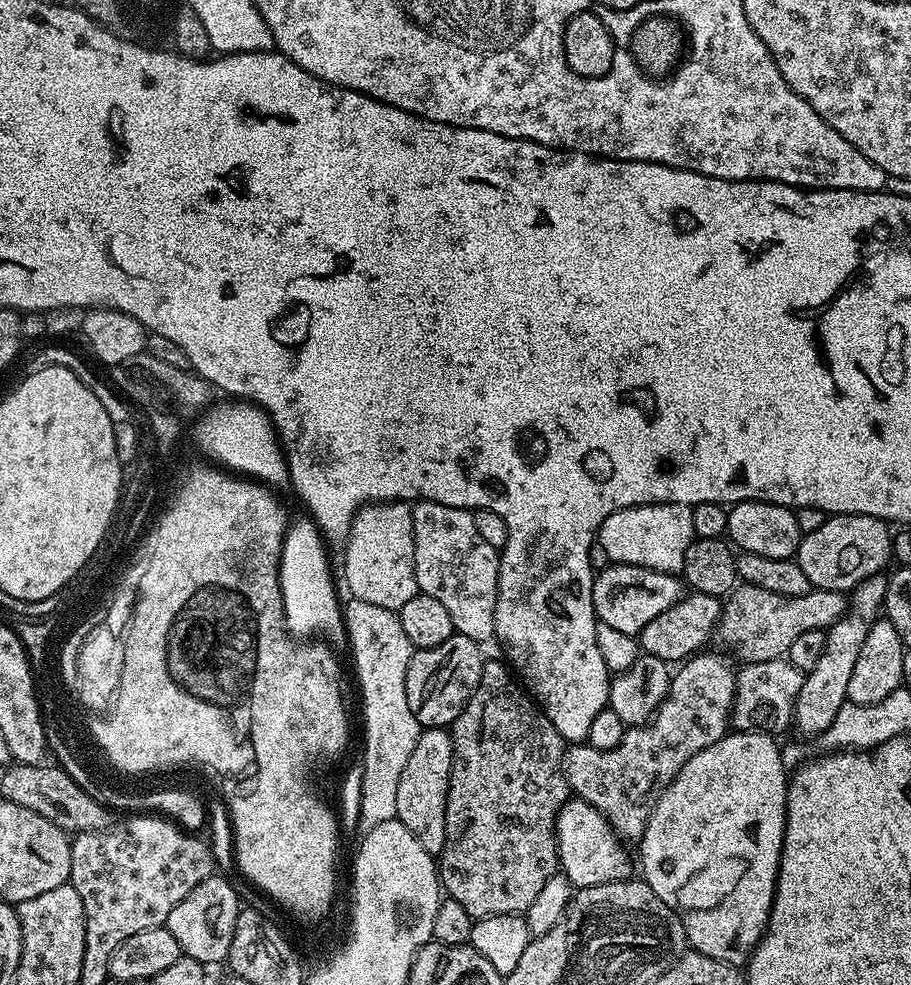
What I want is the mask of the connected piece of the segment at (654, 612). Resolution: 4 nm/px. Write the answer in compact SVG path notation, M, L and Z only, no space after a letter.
M609 563L608 567L595 573L592 582L592 601L597 621L635 637L639 637L643 628L650 626L658 614L670 610L670 606L674 606L681 595L682 580L679 575L629 564Z

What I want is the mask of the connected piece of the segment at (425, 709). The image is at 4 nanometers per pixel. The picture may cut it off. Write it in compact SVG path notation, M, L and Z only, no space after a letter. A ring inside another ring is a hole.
M454 634L438 646L413 651L410 666L406 670L406 702L410 702L410 710L421 729L448 728L458 718L458 714L462 714L484 673L486 656L480 653L480 648L477 641Z

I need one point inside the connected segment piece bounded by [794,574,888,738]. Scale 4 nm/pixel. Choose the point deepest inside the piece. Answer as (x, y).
(824, 691)

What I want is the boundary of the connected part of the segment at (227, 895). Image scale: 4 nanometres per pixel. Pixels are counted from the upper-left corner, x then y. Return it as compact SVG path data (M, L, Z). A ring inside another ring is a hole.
M213 874L198 882L174 910L170 910L170 918L166 927L174 934L183 955L194 958L206 966L223 965L230 954L230 942L234 942L234 922L242 911L242 903L236 897L232 884L223 880L219 874Z

